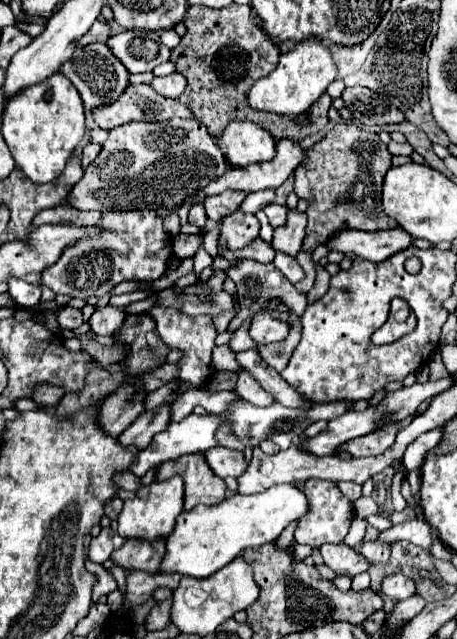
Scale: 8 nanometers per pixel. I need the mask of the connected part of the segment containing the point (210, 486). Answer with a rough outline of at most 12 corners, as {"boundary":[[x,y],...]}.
{"boundary":[[202,453],[180,457],[184,509],[214,507],[226,499],[226,483]]}

